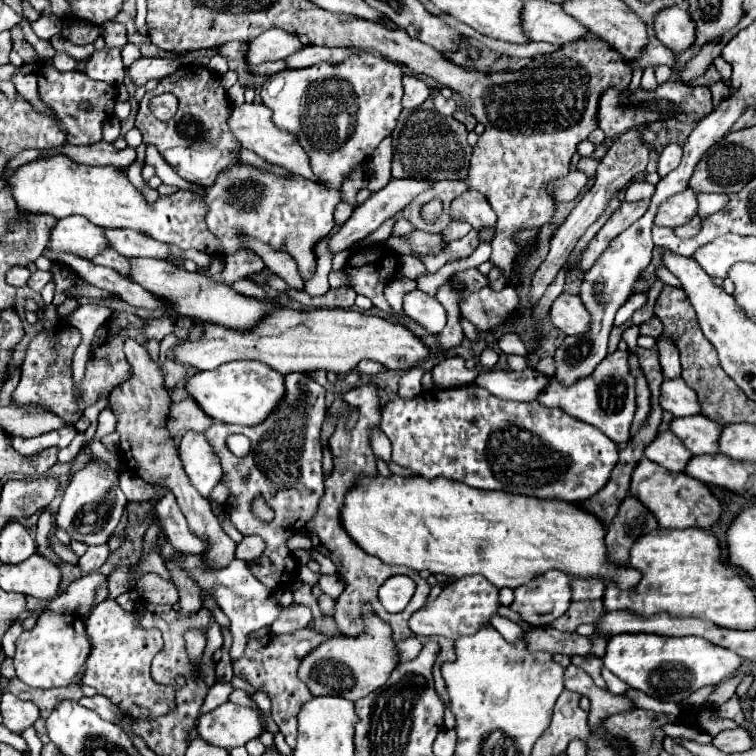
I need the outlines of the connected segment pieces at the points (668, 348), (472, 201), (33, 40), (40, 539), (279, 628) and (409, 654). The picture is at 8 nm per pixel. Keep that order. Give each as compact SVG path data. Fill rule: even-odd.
M659 340L659 358L661 358L661 368L665 378L673 378L681 374L681 364L679 364L679 356L677 356L677 348L669 342L669 340Z
M471 188L465 194L461 194L457 200L453 200L451 218L465 220L475 230L495 226L495 212L489 208L489 202L479 192L473 192Z
M27 24L27 42L37 50L39 56L43 56L43 58L53 58L53 56L55 56L55 50L53 50L53 46L49 44L49 40L43 40L43 38L35 36L33 30L29 28L29 24Z
M43 508L43 512L39 514L39 522L37 522L37 554L45 556L45 550L47 550L47 536L53 528L53 512L51 508Z
M293 604L291 608L285 608L281 616L271 624L273 634L293 634L297 630L303 630L311 622L311 610L301 604Z
M419 638L405 640L405 642L397 644L397 652L399 652L399 664L413 660L413 658L415 658L415 654L413 654L413 652L421 652L421 648L423 648L423 644L421 644L421 640L419 640Z

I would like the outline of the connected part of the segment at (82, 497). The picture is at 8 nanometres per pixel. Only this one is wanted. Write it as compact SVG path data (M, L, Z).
M93 460L83 470L75 472L71 484L63 494L63 502L57 510L55 522L57 528L67 532L73 540L81 540L85 544L105 544L113 530L117 528L127 498L119 490L119 476L107 464Z

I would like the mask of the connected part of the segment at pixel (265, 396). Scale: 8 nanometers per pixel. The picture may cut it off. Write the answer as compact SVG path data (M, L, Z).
M241 360L223 364L211 372L197 372L187 378L185 390L209 418L243 426L259 424L259 420L263 420L265 414L269 414L277 406L277 400L281 400L285 394L283 376L273 372L273 368L267 364L257 364L255 360Z

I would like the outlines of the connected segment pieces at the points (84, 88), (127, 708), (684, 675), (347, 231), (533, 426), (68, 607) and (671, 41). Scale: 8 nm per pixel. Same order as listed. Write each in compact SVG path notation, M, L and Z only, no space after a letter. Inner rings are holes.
M41 64L37 72L39 82L39 98L49 104L57 116L65 122L67 132L71 134L71 144L89 146L101 140L101 126L113 116L113 106L117 100L117 88L107 82L89 80L81 72L59 72L53 66ZM81 104L89 104L89 108L81 108Z
M105 600L93 608L87 624L87 636L91 640L91 654L85 662L85 674L81 684L93 686L97 694L111 698L123 712L133 718L151 720L169 712L173 702L173 688L165 688L151 680L149 666L153 656L161 650L161 630L135 626L133 614L123 610L115 600Z
M641 632L641 636L611 636L611 640L607 642L607 652L603 656L603 664L631 688L641 690L657 700L679 704L701 686L719 684L723 678L737 674L741 658L735 652L715 646L699 636L675 638Z
M393 178L383 190L371 194L371 198L367 202L363 202L361 206L357 206L351 214L351 218L343 224L343 228L329 240L329 248L331 252L339 252L339 250L345 250L349 246L353 246L355 242L363 240L365 236L369 236L373 230L377 230L385 220L389 220L391 216L399 214L417 194L433 188L435 180L427 180L427 178Z
M475 384L449 390L433 388L409 400L397 396L383 408L381 430L393 444L391 460L423 478L445 476L481 490L503 490L567 502L581 502L599 492L607 484L619 454L619 446L601 430L567 416L559 408L547 408L539 402L505 402Z
M99 572L87 574L75 582L69 584L65 592L61 592L55 600L51 600L45 608L55 610L55 612L73 612L79 616L89 614L91 606L95 604L95 594L97 588L105 584L105 576Z
M667 6L655 14L653 20L655 36L675 54L685 50L695 42L693 20L689 20L687 10L681 6Z

